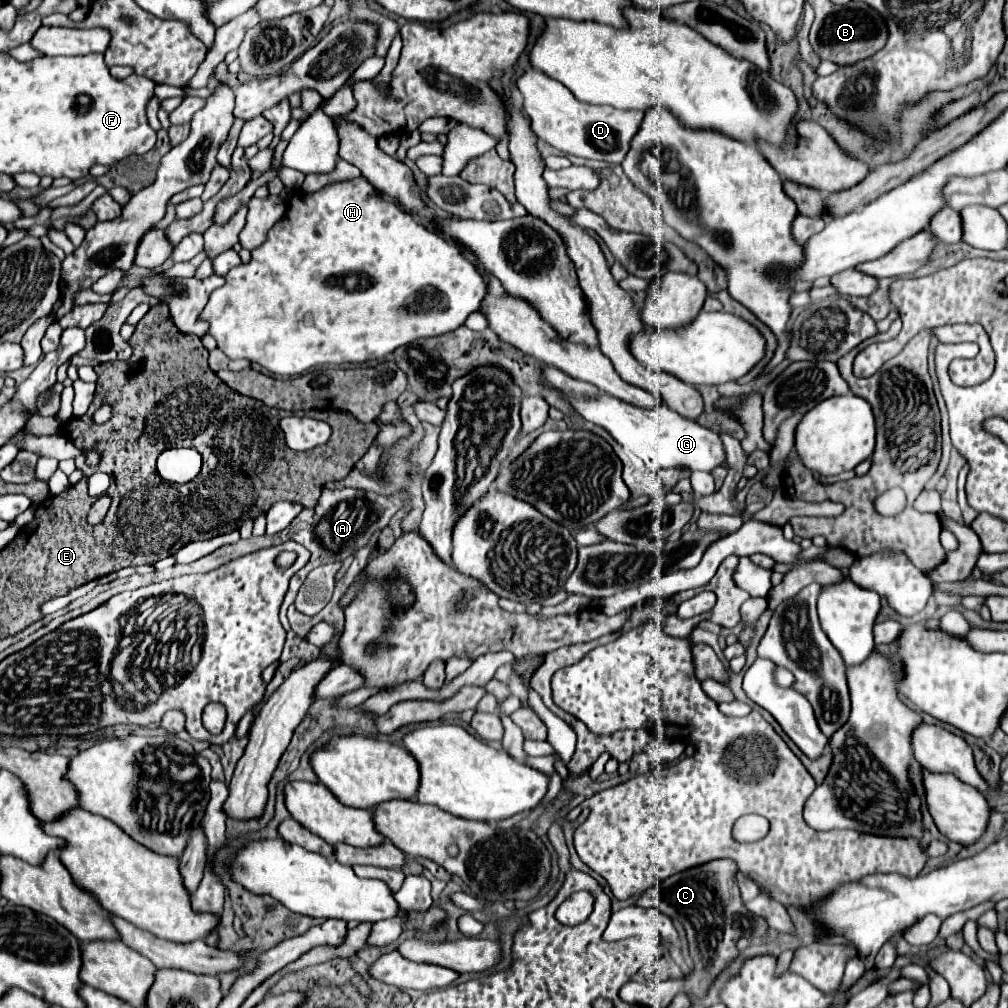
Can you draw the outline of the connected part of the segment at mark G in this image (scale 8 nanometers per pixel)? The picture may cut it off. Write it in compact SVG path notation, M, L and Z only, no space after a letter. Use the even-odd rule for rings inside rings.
M601 394L593 400L571 400L573 408L589 422L603 426L625 450L639 456L649 470L663 470L663 468L687 468L691 472L703 470L711 472L713 468L721 466L725 462L725 448L717 432L687 420L673 412L667 406L657 406L653 410L635 408L631 404L625 404L613 396Z

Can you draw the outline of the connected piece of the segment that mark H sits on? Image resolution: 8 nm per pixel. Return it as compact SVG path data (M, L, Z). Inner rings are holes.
M363 176L353 178L353 180L343 180L343 182L331 182L323 186L317 192L303 192L295 190L287 202L285 214L279 218L279 222L273 224L273 228L267 232L267 238L261 246L251 250L251 260L247 264L239 264L225 276L223 288L217 288L211 292L209 302L205 310L201 312L201 320L209 324L209 336L217 340L217 348L225 352L231 360L247 358L251 362L261 364L269 372L282 377L297 377L309 372L319 364L361 364L367 360L382 361L391 354L395 348L409 344L417 338L427 338L427 336L439 336L445 332L455 330L465 322L465 318L481 310L481 300L485 296L485 280L479 274L479 270L461 256L457 246L445 242L441 236L435 232L429 232L425 226L421 226L411 214L401 212L393 200L385 196L377 196L377 190L373 184L369 184ZM343 276L357 276L359 280L369 280L369 282L355 282L345 288L343 282L339 282Z

